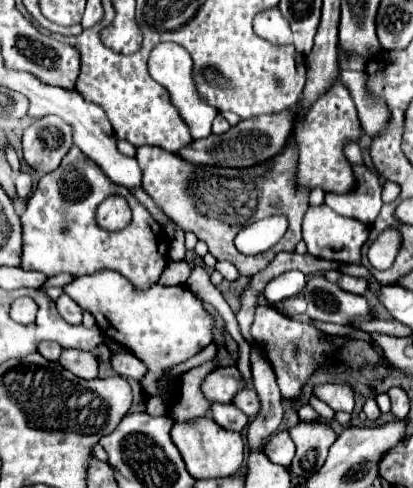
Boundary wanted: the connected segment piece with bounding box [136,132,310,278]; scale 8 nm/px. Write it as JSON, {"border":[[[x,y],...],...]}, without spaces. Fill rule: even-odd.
{"border":[[[294,132],[286,148],[278,156],[246,170],[222,166],[194,166],[180,160],[176,154],[170,154],[156,146],[140,146],[136,160],[142,170],[142,188],[156,202],[156,206],[162,208],[162,212],[172,218],[184,232],[194,232],[198,240],[204,240],[216,260],[232,262],[242,276],[254,276],[256,272],[266,268],[270,260],[282,250],[294,252],[296,244],[302,240],[300,224],[308,208],[310,192],[298,184],[298,150]],[[272,214],[288,216],[290,226],[286,236],[262,254],[240,254],[234,246],[234,236],[244,226]]]}

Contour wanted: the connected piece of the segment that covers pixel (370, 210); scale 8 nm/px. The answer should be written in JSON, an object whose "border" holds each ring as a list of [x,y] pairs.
{"border":[[[352,164],[356,184],[346,194],[326,194],[326,204],[350,218],[358,218],[366,224],[372,224],[382,208],[382,182],[380,176],[370,170],[366,164]]]}

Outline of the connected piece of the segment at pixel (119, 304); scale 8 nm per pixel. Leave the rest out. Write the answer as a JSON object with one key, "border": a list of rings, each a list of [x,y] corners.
{"border":[[[100,270],[66,284],[64,294],[94,314],[106,338],[120,342],[148,366],[142,388],[150,394],[156,392],[156,380],[166,368],[187,361],[212,342],[212,316],[204,310],[202,300],[198,300],[188,286],[156,284],[148,290],[136,290],[122,274]]]}

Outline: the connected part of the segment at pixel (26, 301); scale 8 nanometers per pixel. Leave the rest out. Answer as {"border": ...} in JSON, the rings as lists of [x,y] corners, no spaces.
{"border":[[[20,297],[12,303],[10,317],[17,323],[27,325],[35,321],[37,310],[37,304],[30,297]]]}

